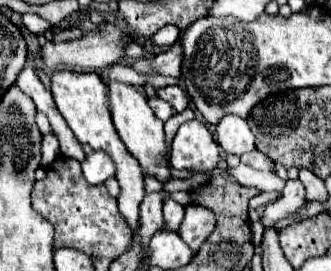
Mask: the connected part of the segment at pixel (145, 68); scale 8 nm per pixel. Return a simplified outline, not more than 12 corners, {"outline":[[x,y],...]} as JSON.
{"outline":[[170,46],[154,60],[140,58],[134,70],[180,76],[182,46]]}

